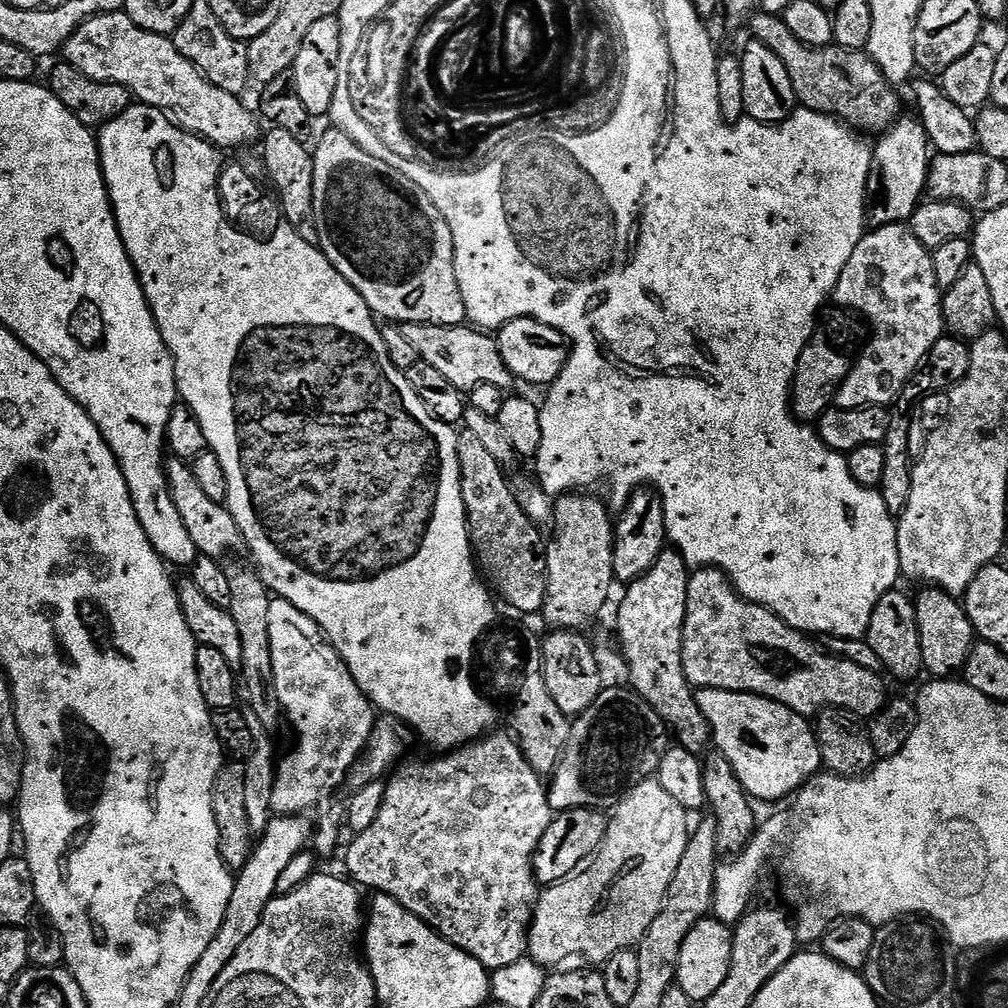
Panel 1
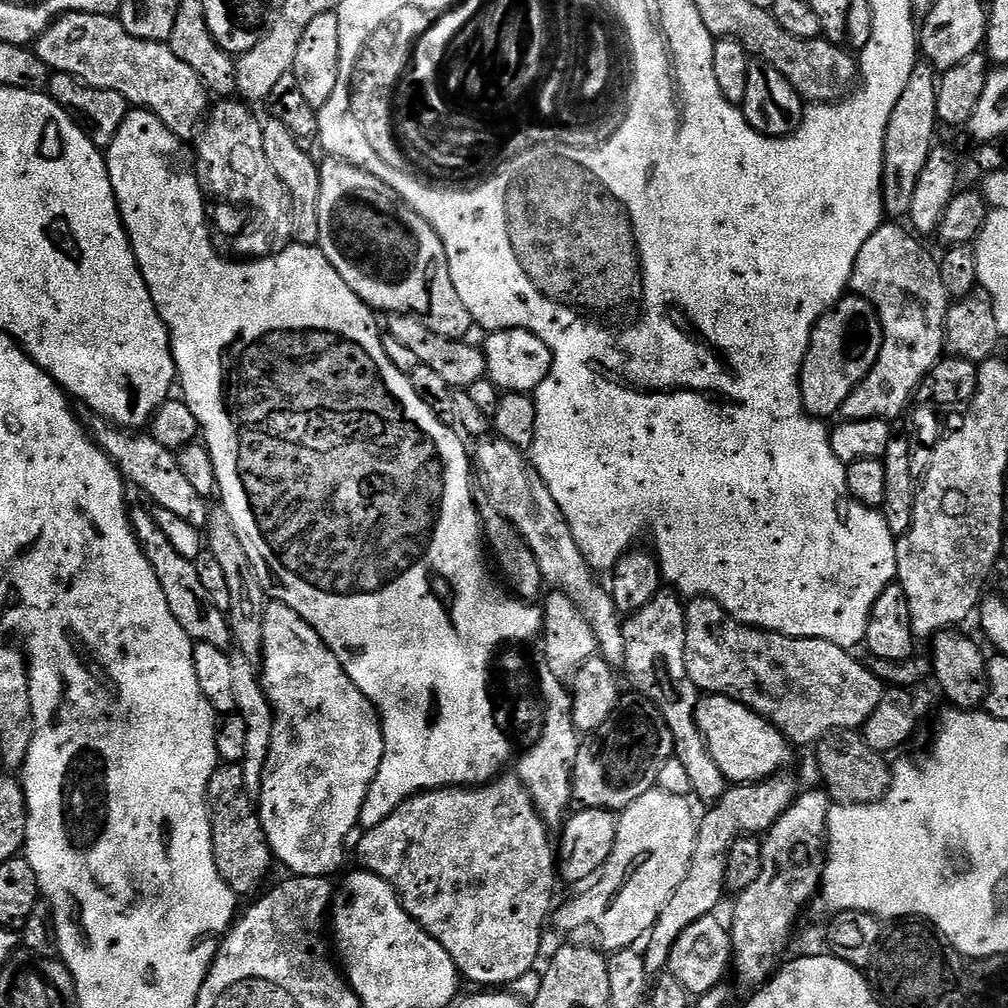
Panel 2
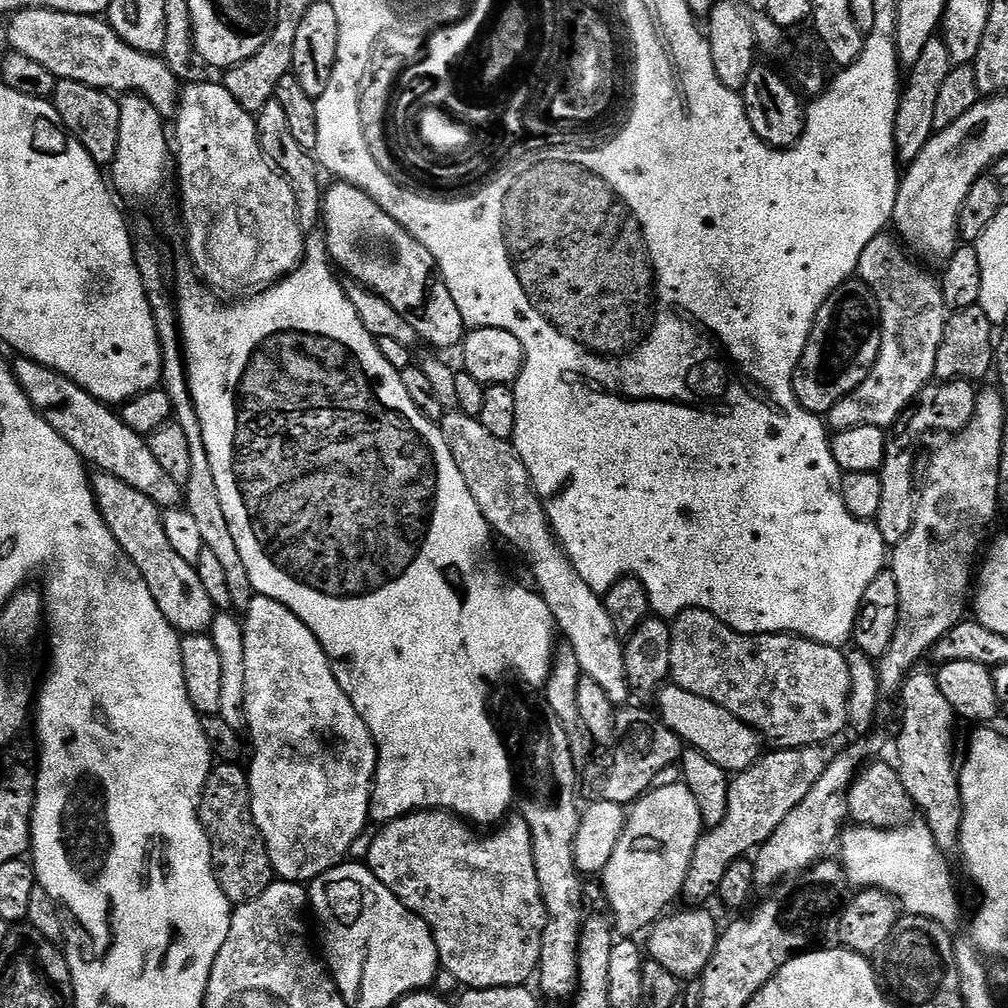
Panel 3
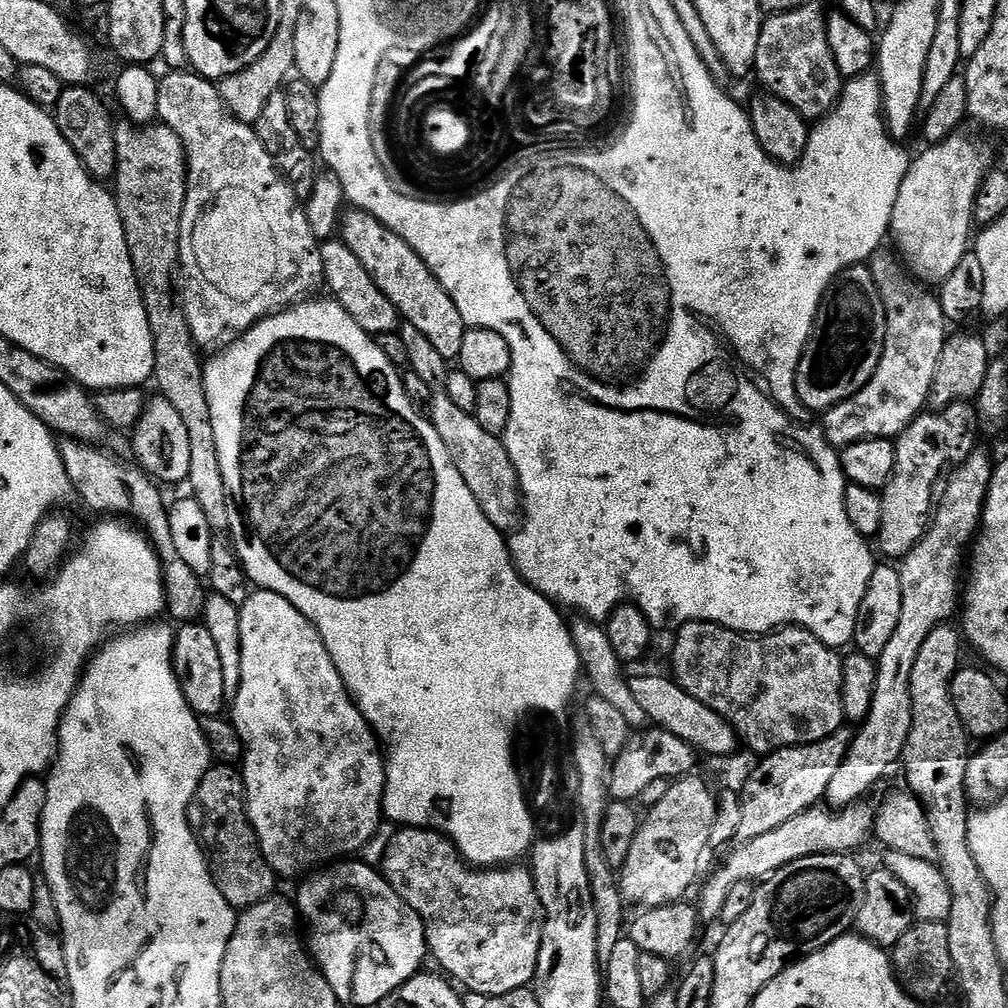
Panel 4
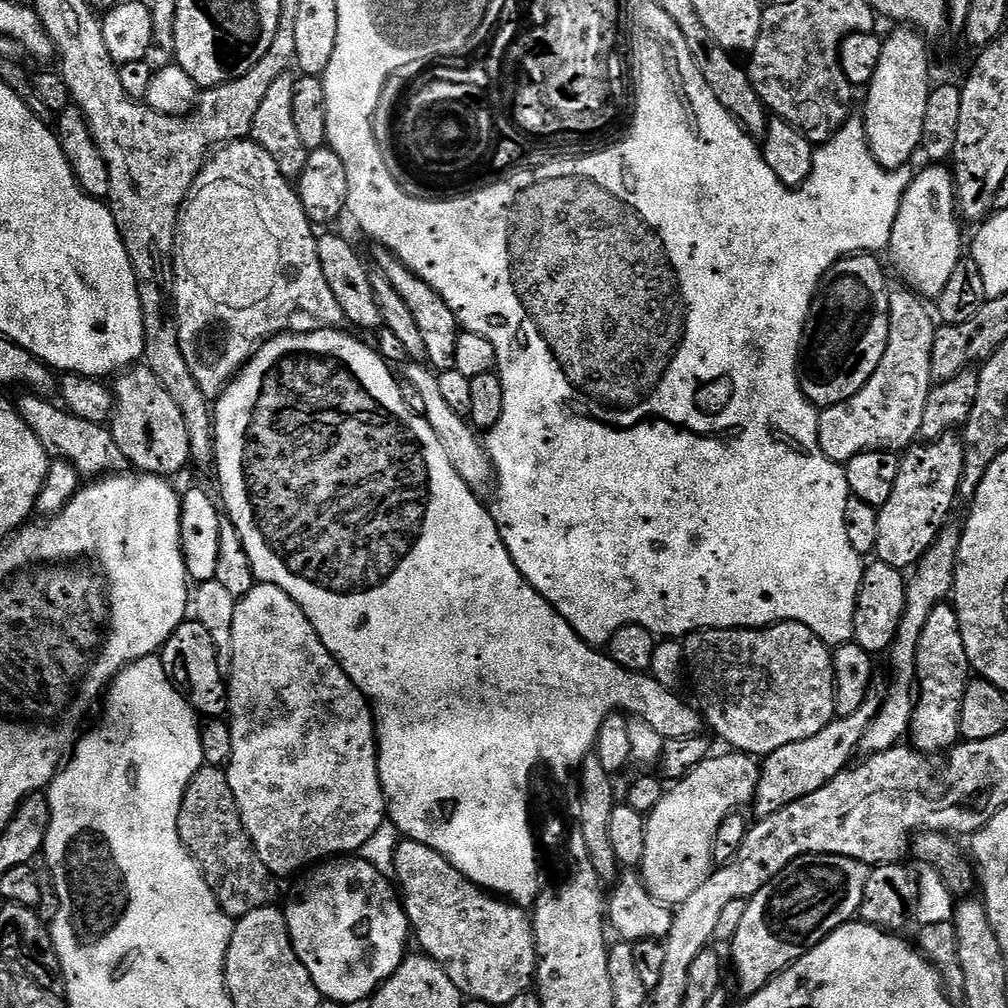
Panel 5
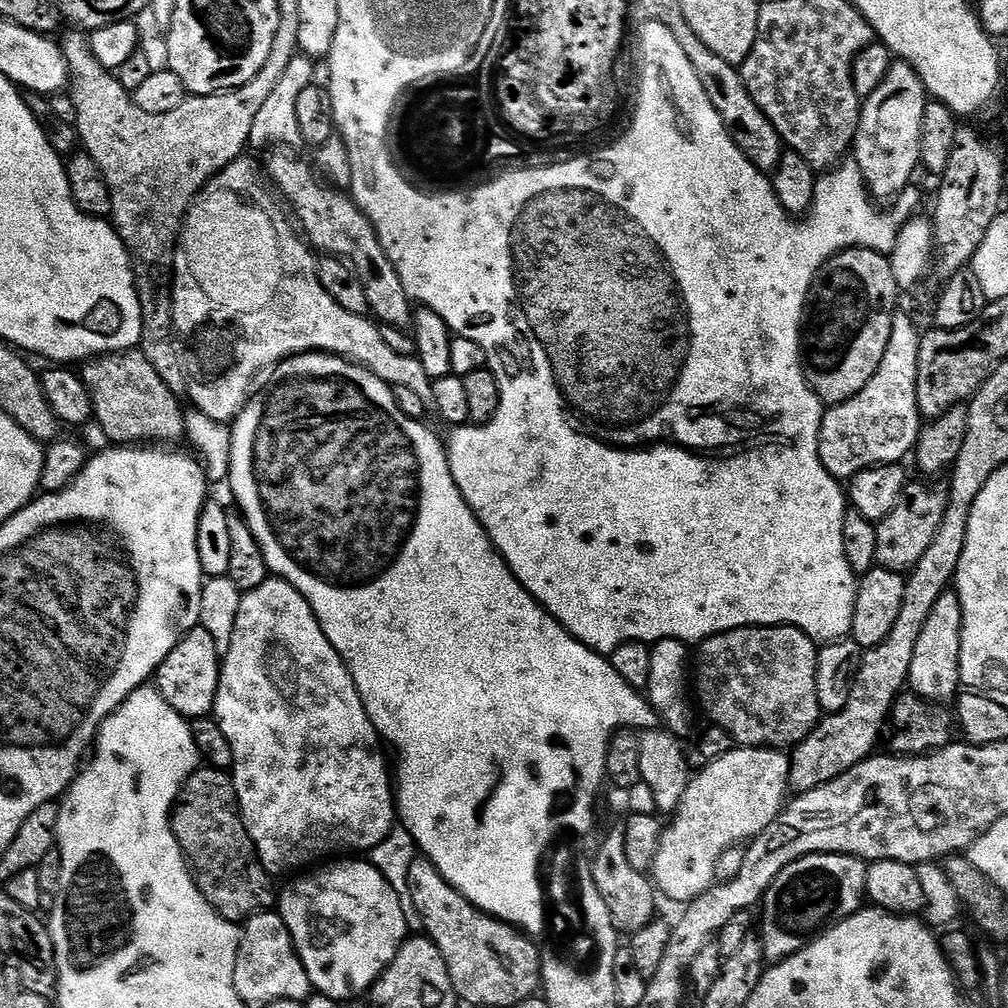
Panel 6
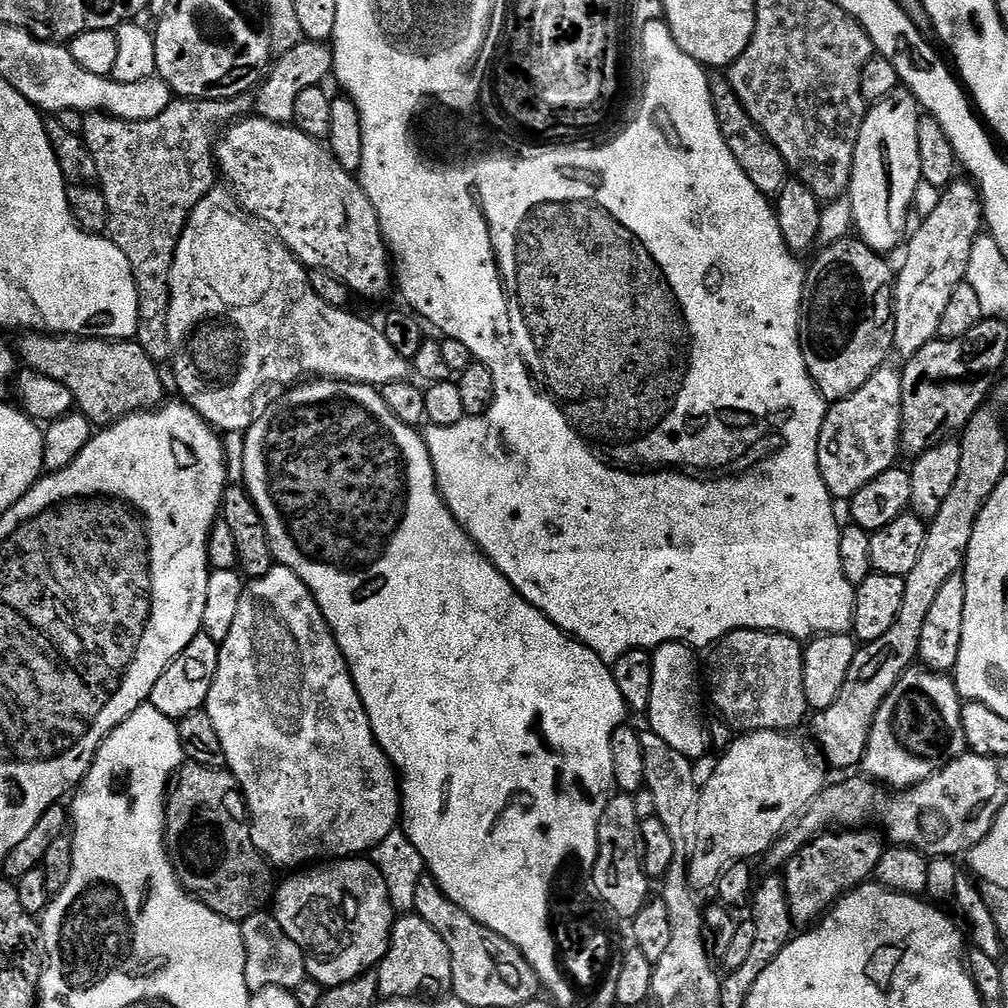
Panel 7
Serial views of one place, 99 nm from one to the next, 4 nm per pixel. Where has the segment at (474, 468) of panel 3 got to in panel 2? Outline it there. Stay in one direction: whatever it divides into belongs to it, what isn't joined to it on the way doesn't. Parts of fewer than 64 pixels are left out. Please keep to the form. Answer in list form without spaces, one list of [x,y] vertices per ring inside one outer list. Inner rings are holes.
[[[484,438],[474,448],[474,468],[478,473],[478,484],[484,487],[487,499],[502,513],[509,522],[526,538],[526,546],[534,550],[534,558],[538,558],[538,570],[542,570],[545,585],[566,593],[578,606],[578,610],[586,618],[586,622],[596,635],[599,655],[612,666],[619,665],[624,659],[624,643],[622,642],[622,616],[617,612],[612,601],[609,589],[599,584],[597,573],[591,564],[584,560],[582,550],[578,550],[578,542],[566,522],[566,518],[558,510],[558,502],[546,490],[546,482],[538,474],[538,470],[532,465],[529,457],[521,449],[516,448],[510,442],[499,438]]]

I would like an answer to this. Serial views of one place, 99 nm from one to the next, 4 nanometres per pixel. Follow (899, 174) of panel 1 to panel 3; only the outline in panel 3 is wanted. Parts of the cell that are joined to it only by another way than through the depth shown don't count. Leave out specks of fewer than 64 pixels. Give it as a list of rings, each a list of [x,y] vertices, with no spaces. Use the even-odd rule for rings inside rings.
[[[937,34],[930,38],[930,42],[926,42],[918,62],[914,62],[907,69],[900,94],[900,105],[894,118],[894,146],[901,165],[912,164],[914,158],[922,154],[922,146],[926,146],[926,142],[930,142],[930,138],[936,132],[934,109],[938,103],[938,94],[946,83],[946,78],[952,73],[953,67],[950,50],[946,50],[944,37]]]

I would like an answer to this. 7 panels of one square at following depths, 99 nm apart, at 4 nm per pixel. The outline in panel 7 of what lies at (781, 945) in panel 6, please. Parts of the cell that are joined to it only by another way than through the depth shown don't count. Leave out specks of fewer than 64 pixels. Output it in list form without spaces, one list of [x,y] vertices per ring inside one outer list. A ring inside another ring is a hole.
[[[836,830],[831,834],[821,834],[808,841],[783,865],[782,879],[793,925],[815,925],[840,897],[860,887],[875,873],[885,845],[880,844],[881,837],[872,832],[875,831]]]

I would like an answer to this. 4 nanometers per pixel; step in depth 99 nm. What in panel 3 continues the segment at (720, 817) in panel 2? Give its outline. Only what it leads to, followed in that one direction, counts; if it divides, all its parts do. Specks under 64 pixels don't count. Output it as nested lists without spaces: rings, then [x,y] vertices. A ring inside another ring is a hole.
[[[820,746],[768,750],[746,771],[731,777],[726,818],[722,818],[718,826],[707,829],[694,846],[684,883],[683,899],[688,899],[688,902],[708,902],[704,900],[711,896],[713,899],[719,893],[730,862],[745,859],[757,845],[766,843],[770,834],[782,826],[782,818],[786,818],[786,814],[790,814],[790,810],[794,810],[794,806],[798,806],[798,802],[810,794],[814,782],[822,778],[822,770],[826,770],[830,759],[829,753],[824,751]]]

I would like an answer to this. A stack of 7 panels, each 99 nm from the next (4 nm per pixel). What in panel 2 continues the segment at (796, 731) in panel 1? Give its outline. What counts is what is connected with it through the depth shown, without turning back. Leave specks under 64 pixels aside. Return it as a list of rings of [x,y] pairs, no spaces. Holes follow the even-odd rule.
[[[704,694],[695,701],[694,711],[698,730],[702,730],[706,746],[710,746],[714,762],[718,762],[718,770],[722,770],[733,785],[755,784],[757,780],[766,780],[789,767],[793,745],[770,721],[754,710],[725,696]]]

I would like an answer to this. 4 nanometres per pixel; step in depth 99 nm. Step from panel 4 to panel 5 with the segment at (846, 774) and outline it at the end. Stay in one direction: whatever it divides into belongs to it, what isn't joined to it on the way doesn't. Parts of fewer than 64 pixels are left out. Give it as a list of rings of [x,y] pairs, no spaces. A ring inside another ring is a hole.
[[[946,526],[940,531],[940,537],[930,546],[930,550],[915,565],[910,579],[907,581],[908,593],[906,606],[902,614],[902,622],[898,626],[898,634],[894,638],[891,648],[886,653],[888,664],[892,667],[892,685],[888,693],[880,700],[880,710],[869,726],[860,743],[860,752],[865,757],[875,756],[878,752],[885,752],[897,747],[900,740],[909,735],[912,727],[912,709],[914,707],[914,681],[916,679],[916,655],[918,654],[918,638],[922,638],[922,630],[926,626],[926,618],[930,618],[930,610],[934,606],[945,603],[951,597],[952,583],[956,573],[956,551],[960,548],[959,527]]]

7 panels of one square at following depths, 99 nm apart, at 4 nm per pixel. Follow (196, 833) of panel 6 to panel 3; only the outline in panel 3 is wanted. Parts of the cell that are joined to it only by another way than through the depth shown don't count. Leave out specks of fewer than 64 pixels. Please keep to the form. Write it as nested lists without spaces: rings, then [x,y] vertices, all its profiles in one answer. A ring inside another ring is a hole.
[[[217,763],[206,778],[198,805],[200,821],[212,847],[212,875],[232,905],[245,904],[274,883],[266,842],[254,822],[247,771],[240,764]]]

